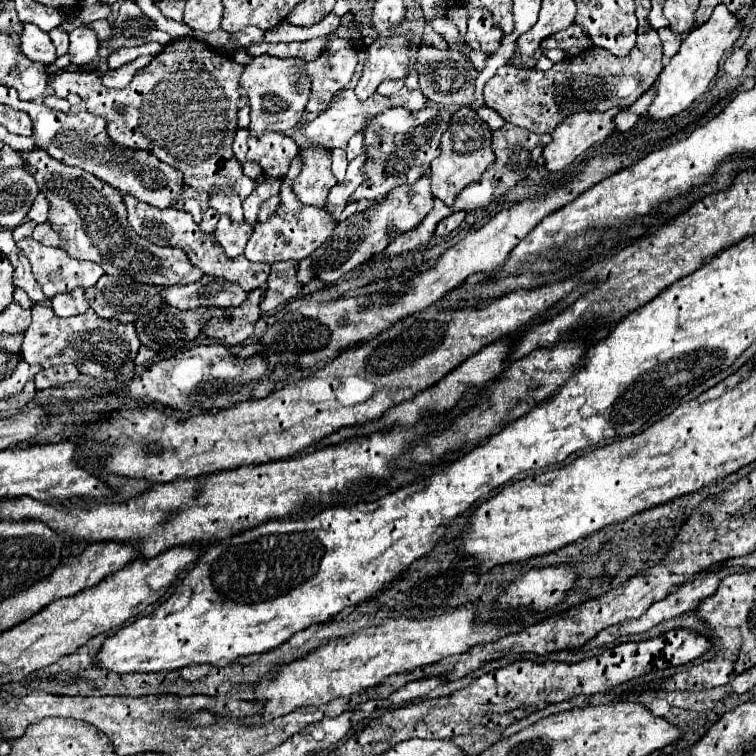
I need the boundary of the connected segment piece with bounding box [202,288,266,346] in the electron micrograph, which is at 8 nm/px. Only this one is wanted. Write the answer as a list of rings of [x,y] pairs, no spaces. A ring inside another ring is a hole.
[[[256,288],[256,290],[248,292],[248,298],[240,306],[230,310],[232,318],[228,318],[228,320],[224,320],[224,318],[208,320],[202,334],[214,338],[216,342],[220,342],[224,346],[242,344],[254,332],[254,324],[262,316],[260,302],[264,300],[264,294],[266,294],[264,288]]]

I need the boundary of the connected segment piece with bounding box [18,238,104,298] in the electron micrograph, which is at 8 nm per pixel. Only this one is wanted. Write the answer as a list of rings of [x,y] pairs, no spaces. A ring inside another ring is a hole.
[[[26,238],[18,242],[18,248],[26,254],[26,258],[30,260],[32,266],[32,274],[36,278],[36,282],[42,286],[44,294],[48,298],[54,298],[56,294],[64,294],[64,292],[72,292],[76,286],[84,286],[90,288],[94,286],[94,282],[104,274],[104,270],[96,264],[96,262],[82,262],[76,258],[68,258],[68,254],[64,254],[60,248],[50,248],[44,246],[40,242],[36,242],[34,238]]]

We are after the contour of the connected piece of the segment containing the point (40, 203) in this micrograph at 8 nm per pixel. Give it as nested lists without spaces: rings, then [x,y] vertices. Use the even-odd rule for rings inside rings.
[[[38,194],[30,212],[28,212],[28,218],[36,224],[42,224],[46,220],[46,216],[48,216],[48,200],[42,194]]]

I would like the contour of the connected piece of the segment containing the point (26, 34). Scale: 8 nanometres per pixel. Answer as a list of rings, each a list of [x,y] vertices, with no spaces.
[[[24,22],[24,30],[20,36],[20,48],[28,58],[44,62],[46,66],[50,66],[56,60],[56,50],[52,46],[48,32],[40,30],[36,24]]]

